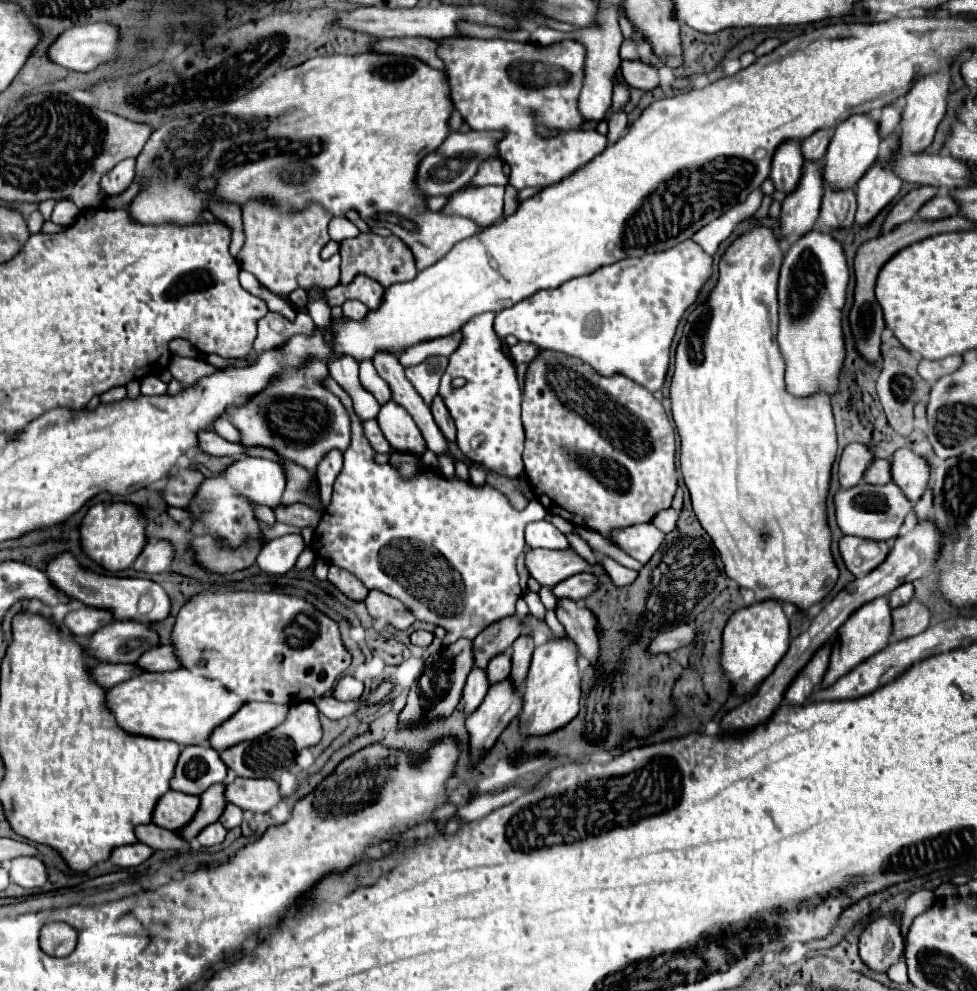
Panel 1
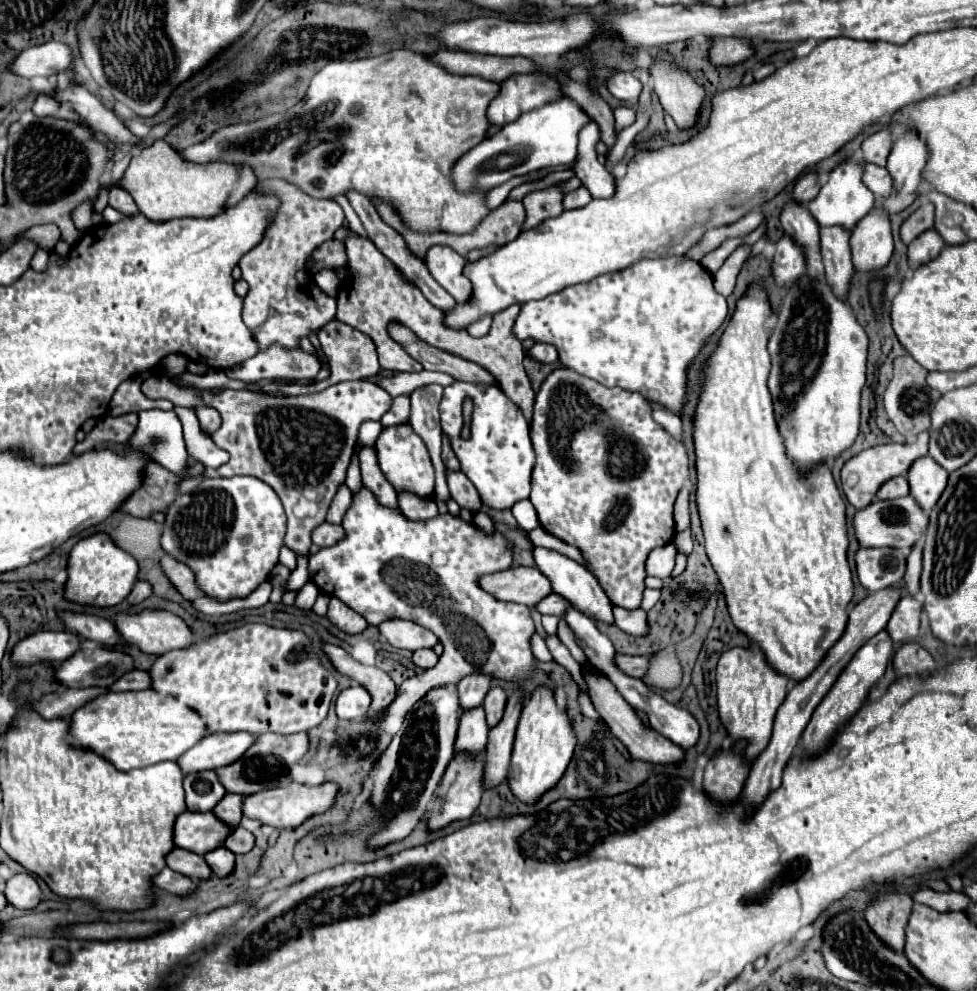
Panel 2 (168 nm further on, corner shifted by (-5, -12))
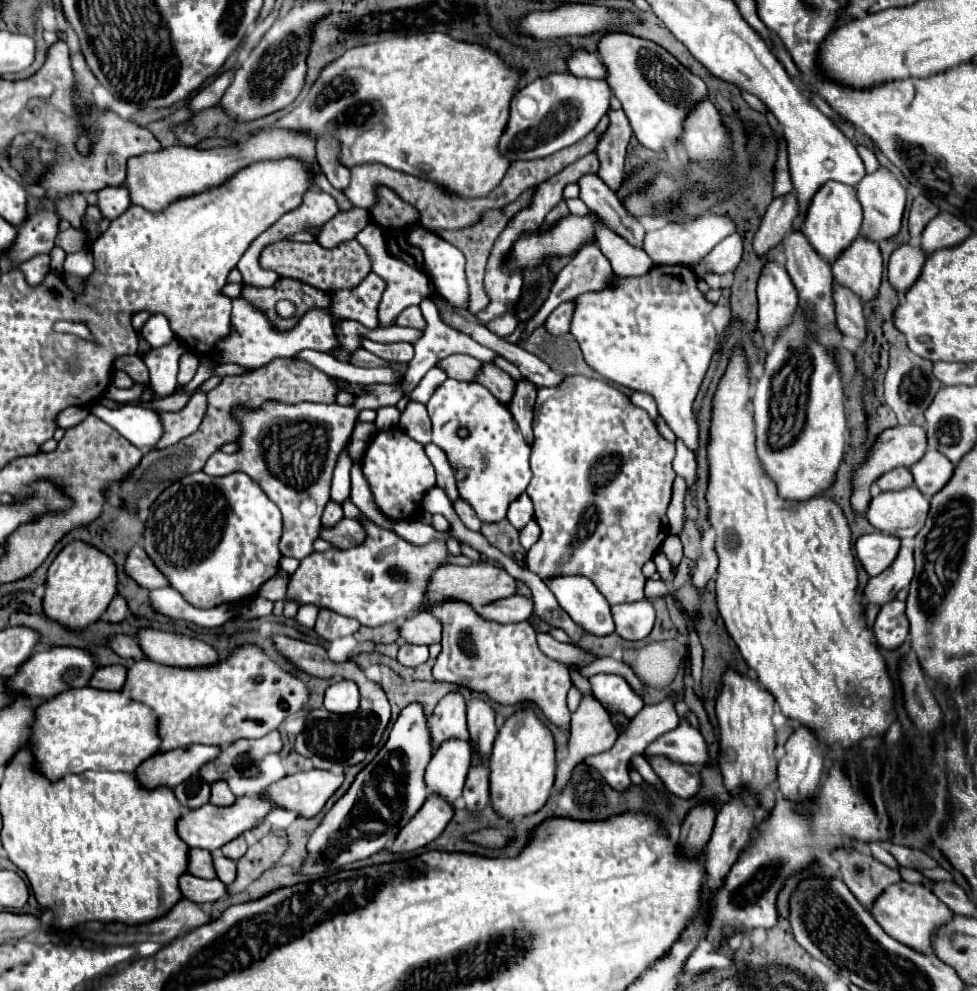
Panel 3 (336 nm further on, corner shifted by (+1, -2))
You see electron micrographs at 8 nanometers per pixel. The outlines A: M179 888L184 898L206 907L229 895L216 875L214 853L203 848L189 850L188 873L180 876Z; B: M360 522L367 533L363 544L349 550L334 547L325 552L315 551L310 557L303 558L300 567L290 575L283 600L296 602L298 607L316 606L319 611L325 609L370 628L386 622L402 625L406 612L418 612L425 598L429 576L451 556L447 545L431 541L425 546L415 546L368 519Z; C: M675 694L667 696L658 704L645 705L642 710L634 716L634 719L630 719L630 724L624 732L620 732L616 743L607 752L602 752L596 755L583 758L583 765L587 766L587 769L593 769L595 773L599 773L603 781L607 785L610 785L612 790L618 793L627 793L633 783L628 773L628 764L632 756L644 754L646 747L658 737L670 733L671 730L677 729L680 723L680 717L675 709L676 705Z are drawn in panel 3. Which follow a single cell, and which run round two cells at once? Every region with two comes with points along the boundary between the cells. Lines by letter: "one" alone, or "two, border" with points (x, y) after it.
A: two, border (188, 873), (200, 878), (216, 878)
B: one
C: one

